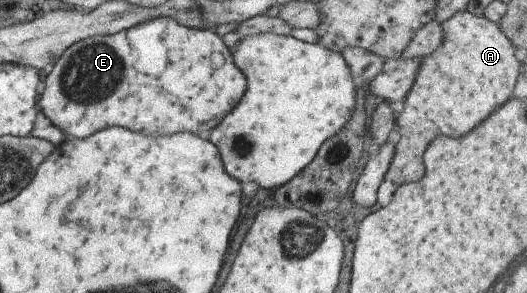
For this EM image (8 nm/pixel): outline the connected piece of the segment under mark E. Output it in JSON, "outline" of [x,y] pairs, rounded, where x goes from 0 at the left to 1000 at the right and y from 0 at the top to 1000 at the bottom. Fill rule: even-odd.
{"outline":[[[300,55],[252,85],[235,106],[222,106],[203,123],[171,123],[127,160],[101,215],[99,239],[87,256],[83,304],[76,317],[76,338],[70,338],[70,365],[80,392],[85,392],[87,406],[101,420],[104,437],[123,454],[129,471],[161,471],[175,461],[178,447],[186,447],[194,433],[209,433],[209,427],[228,427],[228,433],[235,433],[243,447],[269,447],[277,461],[304,461],[304,454],[307,461],[326,461],[326,454],[338,454],[338,447],[387,454],[387,447],[410,433],[421,413],[421,399],[455,345],[467,290],[469,276],[463,276],[463,256],[444,229],[433,167],[423,150],[419,126],[414,126],[406,106],[387,96],[359,96],[326,61]]]}

